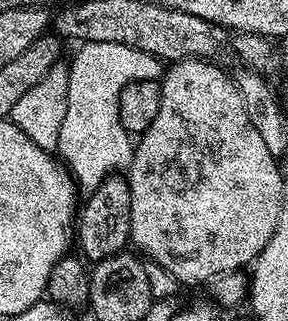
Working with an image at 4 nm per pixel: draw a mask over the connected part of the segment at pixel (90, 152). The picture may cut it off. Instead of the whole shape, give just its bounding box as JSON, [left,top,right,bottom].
[56,42,164,192]

